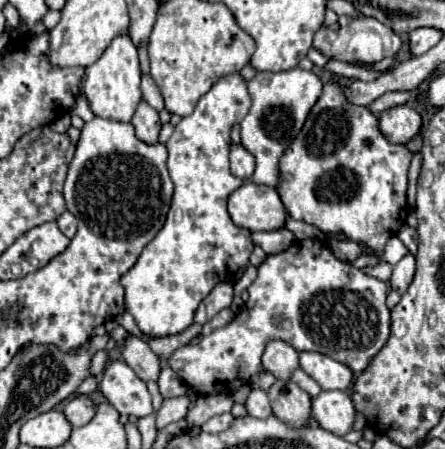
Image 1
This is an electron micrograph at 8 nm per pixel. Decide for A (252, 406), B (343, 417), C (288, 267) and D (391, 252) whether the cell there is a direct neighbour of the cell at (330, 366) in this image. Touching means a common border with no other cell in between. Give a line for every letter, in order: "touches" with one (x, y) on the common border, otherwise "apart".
A: apart
B: touches (335, 389)
C: touches (332, 358)
D: apart

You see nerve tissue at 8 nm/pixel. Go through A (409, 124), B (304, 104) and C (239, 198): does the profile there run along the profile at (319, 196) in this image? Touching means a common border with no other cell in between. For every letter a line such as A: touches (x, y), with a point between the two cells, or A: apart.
A: touches (385, 136)
B: touches (295, 136)
C: touches (282, 202)

